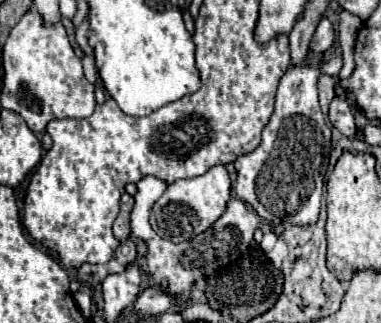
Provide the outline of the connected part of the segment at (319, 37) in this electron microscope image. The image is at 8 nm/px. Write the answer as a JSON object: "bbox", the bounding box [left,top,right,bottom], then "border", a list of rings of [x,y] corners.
{"bbox":[310,17,334,55],"border":[[[322,17],[318,27],[316,27],[316,33],[314,33],[312,41],[310,41],[310,49],[316,55],[322,55],[332,43],[334,43],[334,25],[326,17]]]}

